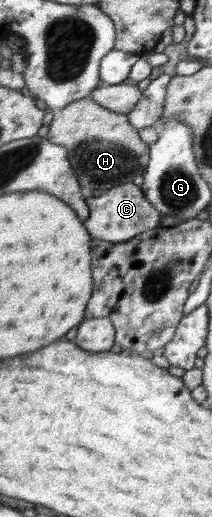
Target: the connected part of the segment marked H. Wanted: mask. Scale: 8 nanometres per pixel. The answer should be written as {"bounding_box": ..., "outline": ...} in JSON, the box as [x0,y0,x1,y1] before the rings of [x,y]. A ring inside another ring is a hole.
{"bounding_box":[46,97,150,198],"outline":[[[87,97],[52,113],[53,120],[46,139],[68,150],[69,164],[79,178],[85,198],[93,197],[93,192],[99,196],[114,186],[133,183],[136,176],[146,174],[145,167],[150,159],[148,144],[140,139],[128,115],[107,110]]]}

